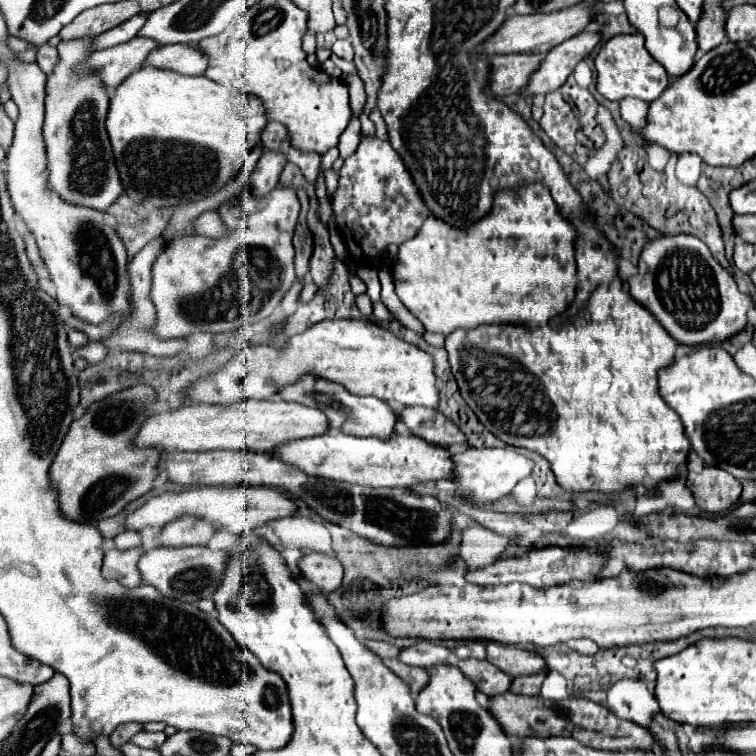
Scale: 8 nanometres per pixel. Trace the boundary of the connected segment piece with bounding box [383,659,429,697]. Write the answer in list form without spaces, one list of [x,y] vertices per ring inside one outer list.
[[[385,659],[383,661],[395,675],[399,675],[405,683],[409,683],[413,697],[419,695],[419,691],[423,689],[423,685],[429,679],[429,673],[423,667],[413,667],[413,665],[403,665],[399,659]]]

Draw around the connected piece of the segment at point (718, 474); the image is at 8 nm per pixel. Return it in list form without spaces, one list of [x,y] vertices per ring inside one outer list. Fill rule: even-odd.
[[[705,467],[701,473],[687,473],[685,483],[693,491],[697,505],[707,513],[727,511],[741,497],[741,481],[723,469]]]

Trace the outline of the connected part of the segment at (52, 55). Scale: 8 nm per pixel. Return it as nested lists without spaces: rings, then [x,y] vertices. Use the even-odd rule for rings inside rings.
[[[37,45],[37,65],[43,73],[51,73],[53,65],[57,63],[57,49],[43,49],[43,45]]]

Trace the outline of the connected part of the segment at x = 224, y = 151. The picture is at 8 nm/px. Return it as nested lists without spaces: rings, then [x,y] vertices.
[[[143,67],[131,73],[115,89],[105,121],[125,193],[133,201],[153,207],[173,207],[181,201],[197,201],[225,187],[225,183],[241,169],[253,147],[259,145],[259,131],[265,125],[265,111],[257,99],[227,91],[227,87],[207,79],[205,75],[191,77],[155,67]]]

